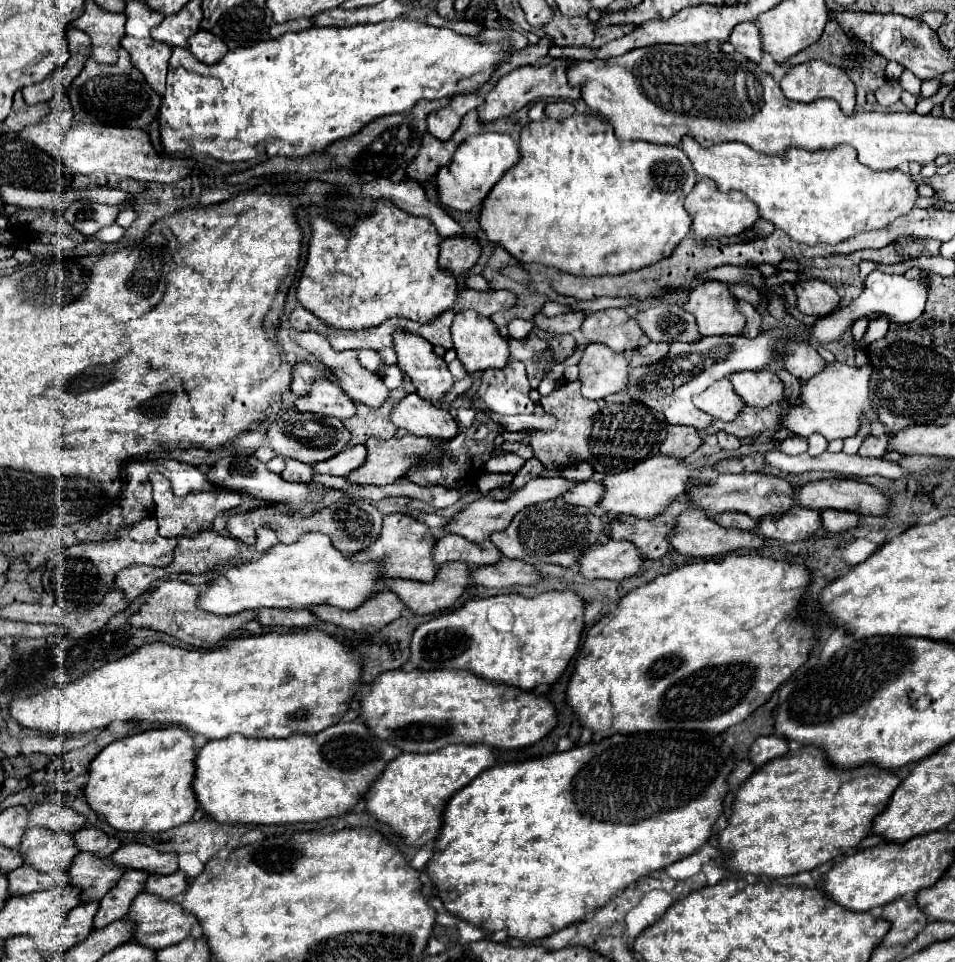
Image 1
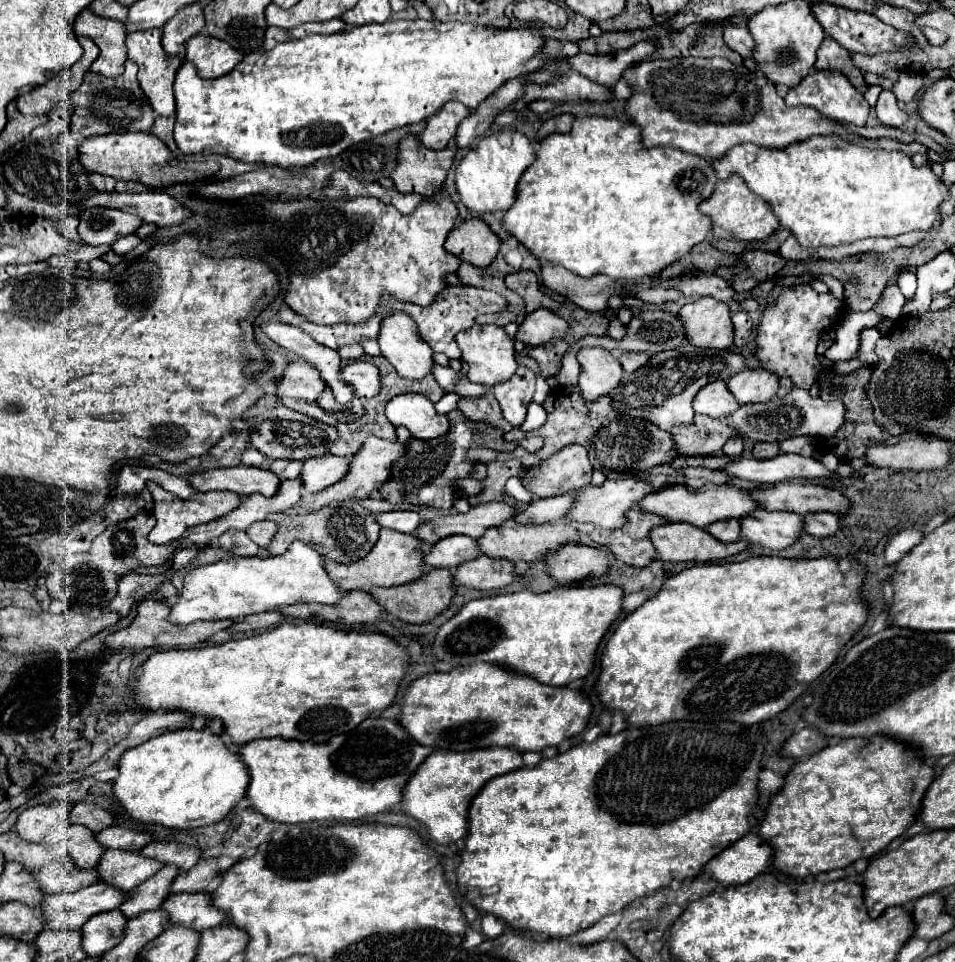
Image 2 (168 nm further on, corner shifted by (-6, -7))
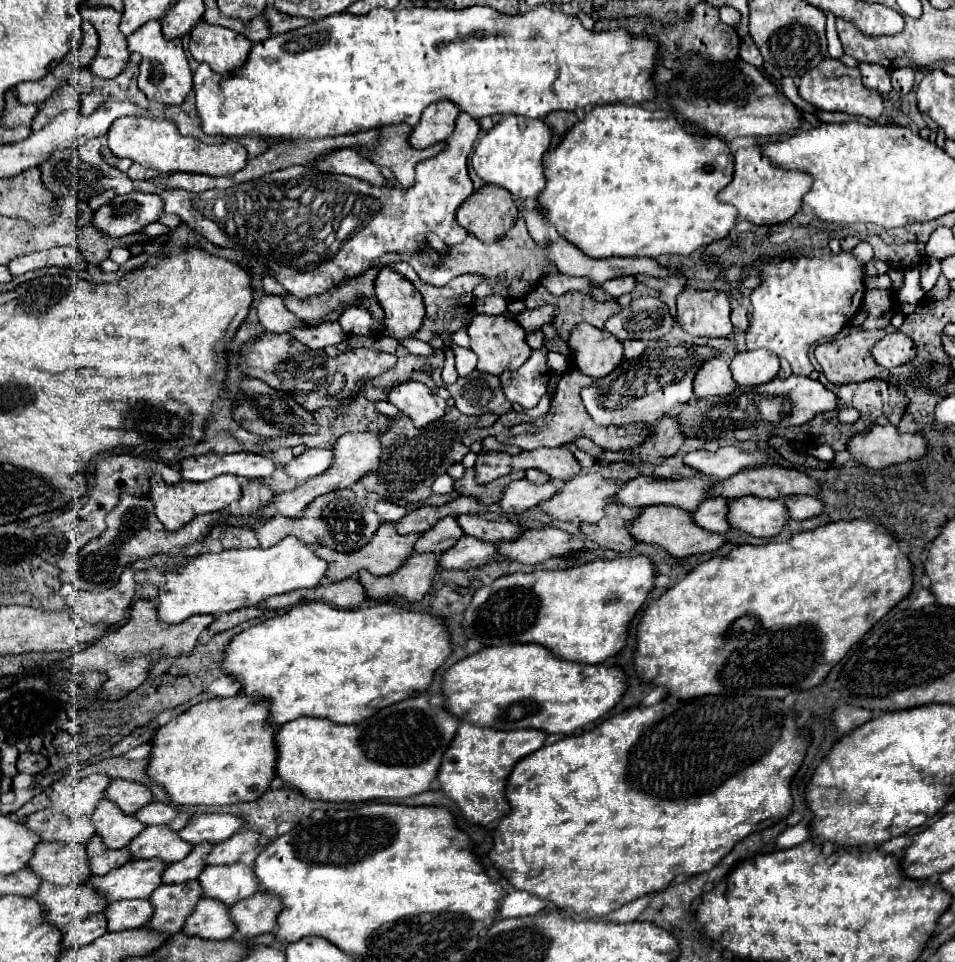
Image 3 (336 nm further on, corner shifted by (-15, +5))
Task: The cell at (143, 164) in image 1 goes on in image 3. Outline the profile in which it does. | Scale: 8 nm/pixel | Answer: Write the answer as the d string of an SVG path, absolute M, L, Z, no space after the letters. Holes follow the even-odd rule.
M124 116L112 124L106 134L106 144L116 158L130 158L146 168L154 168L160 174L172 172L192 172L192 174L208 174L208 176L228 176L244 168L246 150L238 142L224 144L202 144L194 138L184 138L176 124L170 120L152 120L146 116Z

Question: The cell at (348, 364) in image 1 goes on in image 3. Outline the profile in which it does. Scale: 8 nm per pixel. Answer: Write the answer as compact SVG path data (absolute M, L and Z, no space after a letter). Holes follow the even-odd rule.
M264 296L258 304L258 318L268 332L290 332L306 326L302 320L298 320L298 316L292 316L292 312L284 308L280 296Z

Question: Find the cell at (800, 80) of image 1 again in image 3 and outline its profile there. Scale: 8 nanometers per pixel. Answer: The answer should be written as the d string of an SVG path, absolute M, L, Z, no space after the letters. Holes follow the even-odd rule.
M824 58L816 68L806 72L800 80L798 94L806 102L814 104L818 110L826 112L846 112L854 116L866 116L870 120L878 120L878 116L882 114L882 94L876 90L868 90L862 84L862 74L858 68L848 68L834 58Z

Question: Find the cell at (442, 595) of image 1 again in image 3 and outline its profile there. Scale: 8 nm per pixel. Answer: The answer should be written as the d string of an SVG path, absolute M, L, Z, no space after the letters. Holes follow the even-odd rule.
M412 554L398 572L388 576L372 576L360 570L360 582L374 600L404 598L408 602L420 602L430 592L438 572L440 562L436 554Z

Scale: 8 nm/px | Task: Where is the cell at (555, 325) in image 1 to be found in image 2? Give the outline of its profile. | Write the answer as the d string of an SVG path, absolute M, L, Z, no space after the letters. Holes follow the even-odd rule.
M539 308L531 312L523 324L519 324L519 330L515 334L515 340L527 344L527 346L539 346L555 338L563 338L563 332L567 332L567 324L563 318L555 316L555 312Z

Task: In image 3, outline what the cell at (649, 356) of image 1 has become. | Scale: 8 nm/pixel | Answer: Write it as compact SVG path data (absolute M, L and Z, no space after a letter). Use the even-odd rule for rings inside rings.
M628 340L624 342L624 358L638 358L646 350L646 344L642 340Z

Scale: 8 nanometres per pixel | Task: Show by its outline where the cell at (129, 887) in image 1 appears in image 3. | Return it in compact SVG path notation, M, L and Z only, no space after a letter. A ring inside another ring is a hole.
M198 844L192 848L192 852L178 862L172 862L166 866L162 874L162 882L166 884L184 884L192 878L198 878L198 874L204 870L204 856L210 852L210 844Z

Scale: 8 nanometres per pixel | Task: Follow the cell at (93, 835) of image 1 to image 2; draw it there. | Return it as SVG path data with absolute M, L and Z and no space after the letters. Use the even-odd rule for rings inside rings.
M109 826L97 834L97 840L105 848L119 848L119 850L137 852L143 846L147 846L153 840L153 836L147 832L135 832L135 830L125 828L125 826Z

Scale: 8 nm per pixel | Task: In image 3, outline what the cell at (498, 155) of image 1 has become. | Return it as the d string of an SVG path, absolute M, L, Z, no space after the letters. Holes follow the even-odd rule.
M504 116L492 130L488 130L474 148L472 168L486 184L506 188L514 198L536 198L546 180L542 174L542 156L552 140L550 128L544 120L528 120L524 116Z

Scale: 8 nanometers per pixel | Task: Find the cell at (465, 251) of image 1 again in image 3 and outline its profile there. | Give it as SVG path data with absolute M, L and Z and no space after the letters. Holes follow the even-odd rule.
M486 184L464 200L458 208L456 220L480 242L494 244L514 228L516 214L518 210L512 196L500 186Z

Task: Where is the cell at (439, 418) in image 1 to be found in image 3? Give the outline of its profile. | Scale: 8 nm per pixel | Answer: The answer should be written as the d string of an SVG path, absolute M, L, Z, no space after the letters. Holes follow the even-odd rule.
M422 382L398 384L388 394L388 402L400 408L400 412L406 414L416 428L428 426L430 422L442 418L446 412L444 398L440 398Z

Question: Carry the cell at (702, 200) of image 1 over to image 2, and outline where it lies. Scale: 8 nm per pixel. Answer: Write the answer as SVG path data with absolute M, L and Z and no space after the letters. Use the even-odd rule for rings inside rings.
M737 174L729 176L727 180L719 180L715 192L711 198L699 204L699 210L713 220L713 236L723 240L763 240L779 228L779 218L769 204L763 198L759 200L759 196L755 196Z

